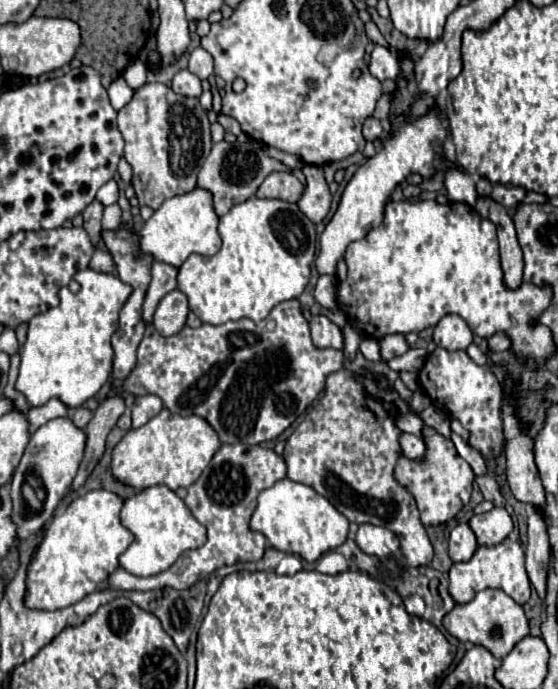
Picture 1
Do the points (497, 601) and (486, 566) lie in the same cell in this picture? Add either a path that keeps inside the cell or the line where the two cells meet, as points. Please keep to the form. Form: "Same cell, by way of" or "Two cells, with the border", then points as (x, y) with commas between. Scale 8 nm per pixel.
Two cells, with the border (456, 604), (471, 602), (483, 590), (499, 589), (515, 600), (517, 604), (522, 605)

